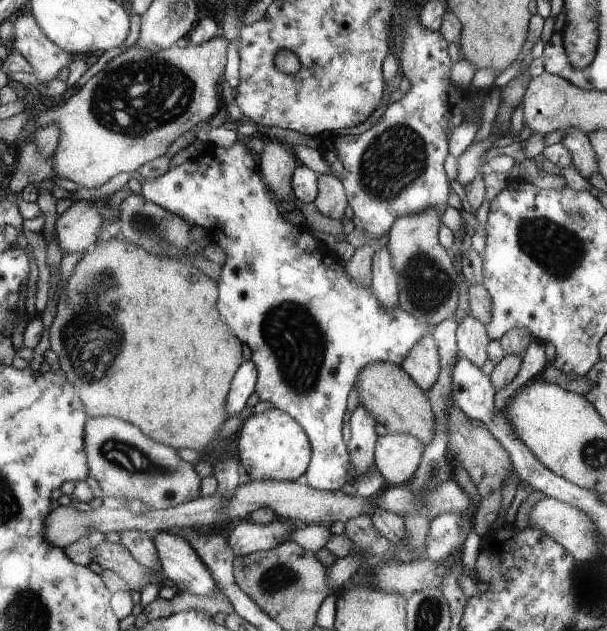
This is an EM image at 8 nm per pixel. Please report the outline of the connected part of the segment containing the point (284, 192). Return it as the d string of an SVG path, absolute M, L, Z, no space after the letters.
M270 139L261 153L259 161L261 173L264 174L269 189L273 189L273 193L281 203L293 202L294 194L290 179L298 164L291 151L291 145L276 139Z

